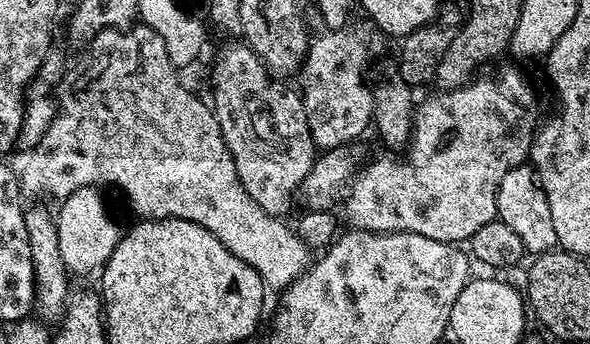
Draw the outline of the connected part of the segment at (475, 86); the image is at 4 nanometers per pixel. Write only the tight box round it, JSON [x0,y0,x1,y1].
[342,67,539,245]

